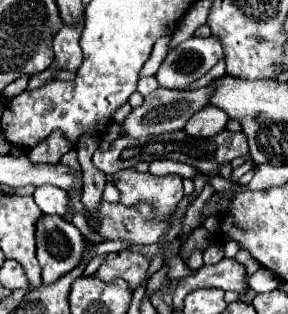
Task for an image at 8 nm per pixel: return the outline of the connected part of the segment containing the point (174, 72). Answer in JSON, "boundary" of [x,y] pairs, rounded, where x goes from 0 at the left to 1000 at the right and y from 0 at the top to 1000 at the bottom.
{"boundary":[[[653,121],[563,197],[542,255],[569,280],[632,280],[708,242],[750,197],[778,185],[757,121]]]}

